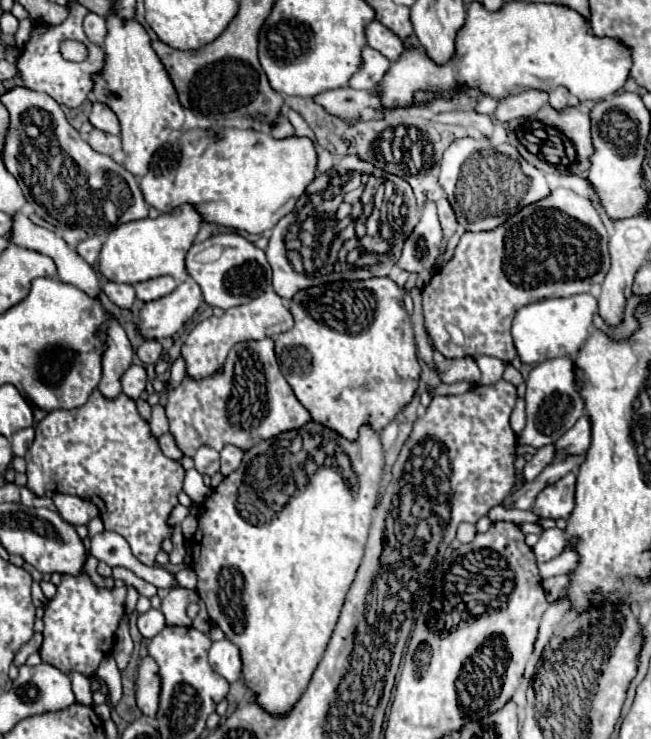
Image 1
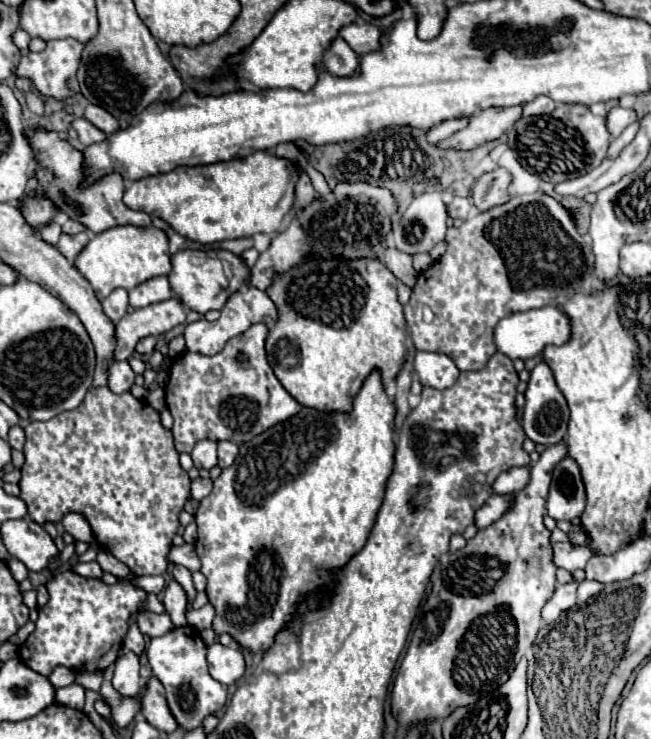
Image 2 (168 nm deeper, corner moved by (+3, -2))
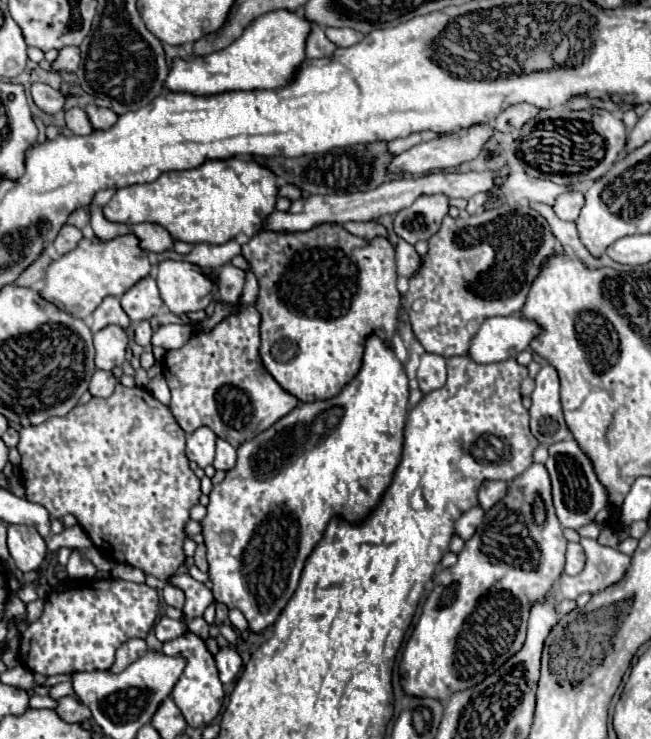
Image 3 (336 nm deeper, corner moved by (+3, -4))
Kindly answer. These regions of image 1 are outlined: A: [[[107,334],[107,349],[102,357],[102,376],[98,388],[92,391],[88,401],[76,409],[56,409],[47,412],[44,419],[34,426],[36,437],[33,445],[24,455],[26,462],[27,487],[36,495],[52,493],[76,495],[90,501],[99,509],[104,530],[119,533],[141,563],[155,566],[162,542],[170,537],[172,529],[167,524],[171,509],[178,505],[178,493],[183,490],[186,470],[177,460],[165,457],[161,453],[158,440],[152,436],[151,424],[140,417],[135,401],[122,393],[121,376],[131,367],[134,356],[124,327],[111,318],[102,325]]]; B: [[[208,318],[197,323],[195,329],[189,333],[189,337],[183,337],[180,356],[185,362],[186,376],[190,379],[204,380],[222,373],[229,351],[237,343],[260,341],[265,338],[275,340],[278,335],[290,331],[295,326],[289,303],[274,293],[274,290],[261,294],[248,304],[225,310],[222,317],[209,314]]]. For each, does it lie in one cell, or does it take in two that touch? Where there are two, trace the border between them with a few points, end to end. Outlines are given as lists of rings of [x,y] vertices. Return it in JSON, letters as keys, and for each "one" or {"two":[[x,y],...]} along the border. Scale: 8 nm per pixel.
{"A":{"two":[[98,388],[106,398],[110,399],[121,393]]},"B":"one"}

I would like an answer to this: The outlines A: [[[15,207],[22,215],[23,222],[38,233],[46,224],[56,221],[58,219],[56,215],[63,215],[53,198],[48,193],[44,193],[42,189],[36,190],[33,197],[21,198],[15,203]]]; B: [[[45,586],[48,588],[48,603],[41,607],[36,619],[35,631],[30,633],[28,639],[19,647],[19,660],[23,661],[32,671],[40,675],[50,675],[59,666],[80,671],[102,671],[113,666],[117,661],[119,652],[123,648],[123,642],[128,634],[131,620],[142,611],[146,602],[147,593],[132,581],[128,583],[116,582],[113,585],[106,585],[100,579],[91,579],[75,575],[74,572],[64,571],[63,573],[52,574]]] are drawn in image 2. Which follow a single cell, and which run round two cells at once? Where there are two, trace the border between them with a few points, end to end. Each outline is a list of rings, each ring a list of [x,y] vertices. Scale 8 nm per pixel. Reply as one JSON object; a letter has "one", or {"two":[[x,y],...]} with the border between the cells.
{"A":"one","B":"one"}

